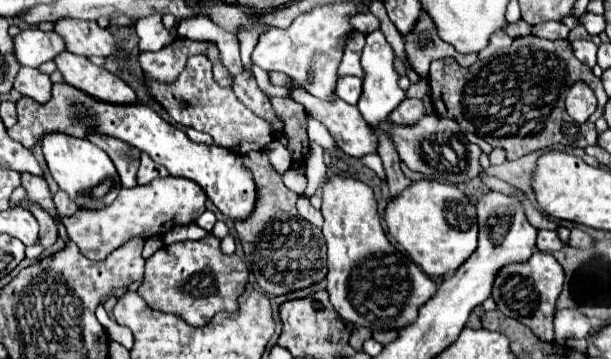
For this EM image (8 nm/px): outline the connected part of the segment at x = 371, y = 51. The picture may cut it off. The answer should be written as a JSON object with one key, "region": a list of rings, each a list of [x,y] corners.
{"region":[[[381,30],[371,32],[369,36],[365,36],[365,40],[367,40],[367,42],[365,42],[365,48],[363,48],[363,54],[361,54],[361,68],[363,68],[363,72],[365,72],[365,76],[363,76],[363,94],[361,94],[359,102],[357,102],[357,108],[359,108],[359,112],[363,114],[363,118],[371,124],[371,128],[377,130],[379,122],[387,120],[389,112],[395,110],[395,108],[399,106],[399,102],[401,102],[403,98],[407,98],[407,96],[405,96],[405,92],[397,86],[399,74],[397,74],[397,70],[395,70],[395,66],[393,66],[393,62],[395,62],[395,52],[393,52],[393,48],[389,46],[389,42],[385,40],[383,32],[381,32]]]}

